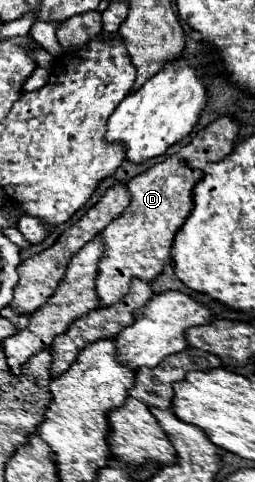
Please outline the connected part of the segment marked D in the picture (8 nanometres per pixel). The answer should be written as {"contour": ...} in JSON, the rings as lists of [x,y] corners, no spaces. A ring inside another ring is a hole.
{"contour":[[[221,116],[219,120],[211,122],[209,126],[205,126],[201,132],[197,132],[193,136],[193,140],[181,148],[179,152],[167,156],[163,162],[155,164],[153,168],[149,168],[147,172],[127,180],[127,190],[131,192],[131,202],[125,208],[125,212],[113,220],[101,234],[101,244],[103,244],[103,254],[99,258],[97,264],[97,278],[95,278],[95,292],[99,298],[99,308],[107,308],[115,302],[119,302],[127,292],[129,292],[129,284],[133,278],[145,280],[145,282],[153,282],[155,276],[163,270],[163,266],[169,262],[169,252],[171,252],[171,244],[175,240],[175,234],[179,232],[179,228],[183,226],[183,222],[187,220],[191,208],[193,208],[193,186],[201,180],[203,172],[193,168],[191,162],[199,160],[199,162],[213,162],[213,160],[223,160],[231,150],[233,150],[233,142],[237,136],[237,122],[231,120],[229,116]]]}

